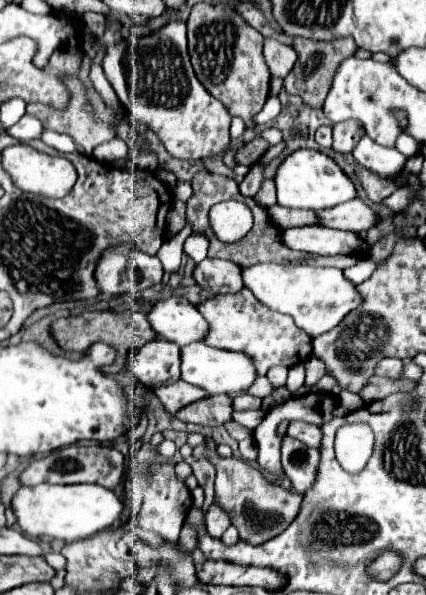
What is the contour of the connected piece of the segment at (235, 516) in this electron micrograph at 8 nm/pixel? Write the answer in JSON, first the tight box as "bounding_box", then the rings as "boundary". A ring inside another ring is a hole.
{"bounding_box":[207,439,303,543],"boundary":[[[207,439],[207,447],[209,447],[207,457],[213,461],[217,469],[215,503],[231,515],[231,523],[237,527],[239,537],[249,543],[259,543],[259,541],[269,541],[275,535],[283,533],[289,527],[289,523],[295,519],[295,515],[299,515],[299,505],[303,497],[289,489],[283,489],[281,485],[269,483],[247,461],[235,457],[219,459],[215,453],[215,443],[211,439]]]}

